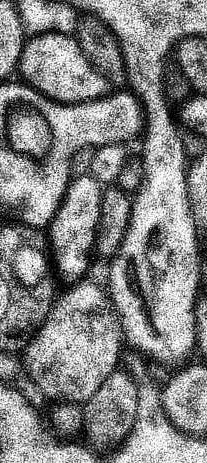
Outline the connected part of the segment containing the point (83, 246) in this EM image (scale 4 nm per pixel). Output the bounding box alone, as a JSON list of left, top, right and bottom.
[48,175,104,286]

